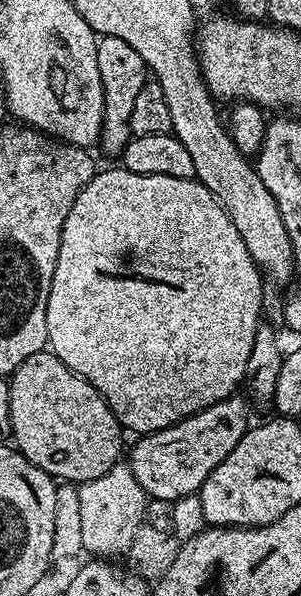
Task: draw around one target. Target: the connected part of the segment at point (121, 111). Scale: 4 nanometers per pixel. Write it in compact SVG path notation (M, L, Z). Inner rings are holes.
M103 36L97 42L98 80L102 83L102 148L108 155L118 158L130 141L132 105L136 94L140 94L140 86L146 84L148 69L140 54L136 54L124 38Z

